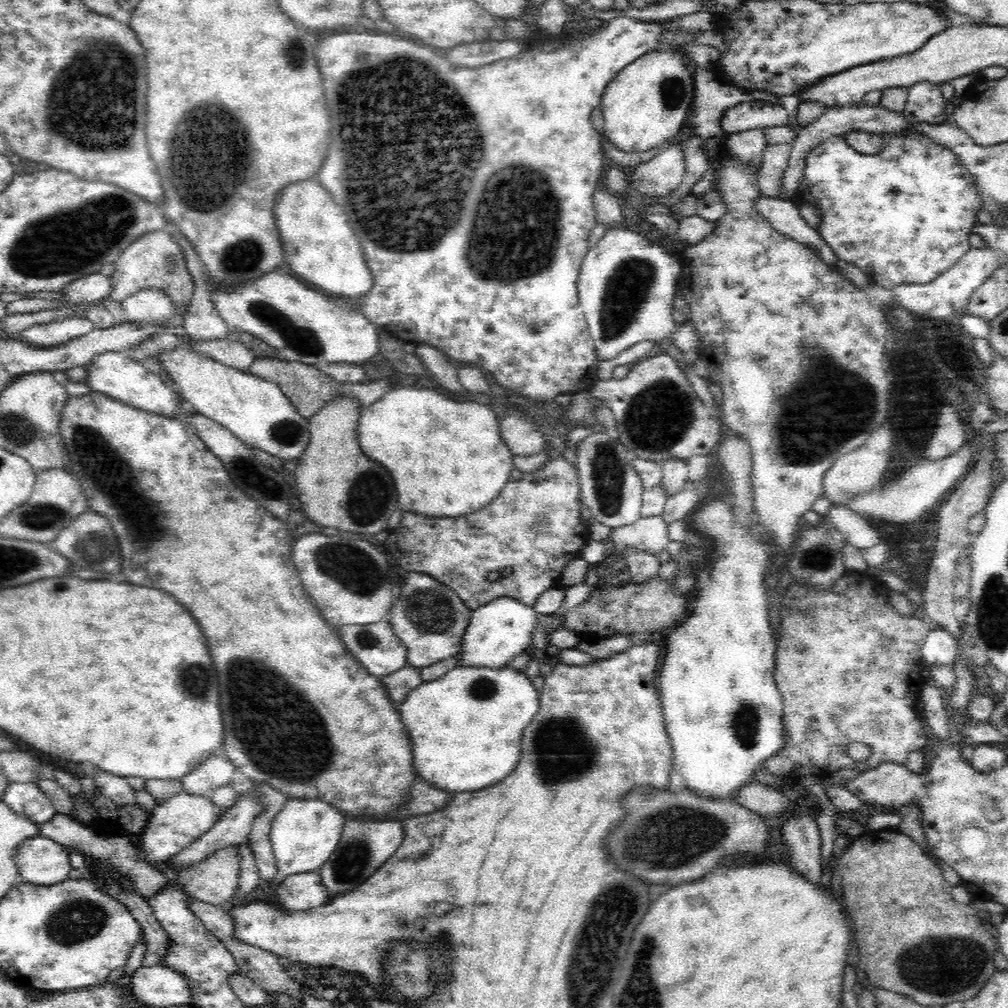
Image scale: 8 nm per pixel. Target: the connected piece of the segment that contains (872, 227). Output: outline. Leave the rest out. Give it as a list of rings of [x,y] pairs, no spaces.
[[[917,132],[882,137],[883,150],[872,156],[856,152],[844,136],[832,136],[812,148],[806,156],[804,176],[794,202],[796,206],[816,205],[822,215],[816,230],[838,258],[856,265],[876,286],[891,291],[900,284],[928,284],[952,268],[971,249],[969,236],[978,222],[976,212],[983,200],[973,176],[949,148]]]

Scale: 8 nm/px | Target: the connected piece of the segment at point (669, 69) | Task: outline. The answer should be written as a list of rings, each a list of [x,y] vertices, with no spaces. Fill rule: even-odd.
[[[656,49],[628,64],[601,97],[603,134],[618,150],[663,149],[684,136],[695,88],[691,63],[679,49]]]

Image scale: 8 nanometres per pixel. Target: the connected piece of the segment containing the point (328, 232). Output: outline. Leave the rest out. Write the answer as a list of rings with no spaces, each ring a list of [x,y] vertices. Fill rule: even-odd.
[[[316,178],[300,180],[296,184],[288,184],[278,194],[278,200],[274,202],[274,219],[276,219],[276,227],[280,231],[280,241],[284,247],[284,260],[296,276],[306,280],[304,283],[310,282],[308,285],[314,289],[320,288],[320,290],[334,294],[334,296],[350,298],[347,300],[350,302],[362,299],[373,290],[375,284],[373,275],[370,273],[368,263],[364,259],[364,251],[362,251],[354,229],[348,222],[346,213],[339,204],[336,204],[330,192]]]

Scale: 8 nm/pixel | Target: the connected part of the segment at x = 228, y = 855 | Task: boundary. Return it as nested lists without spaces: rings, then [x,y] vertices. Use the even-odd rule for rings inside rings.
[[[230,845],[226,848],[218,848],[210,856],[202,858],[196,866],[192,868],[174,868],[173,880],[180,882],[187,891],[187,894],[196,901],[214,904],[216,906],[224,902],[234,902],[236,890],[239,886],[239,874],[241,873],[241,858],[239,855],[239,845]]]

